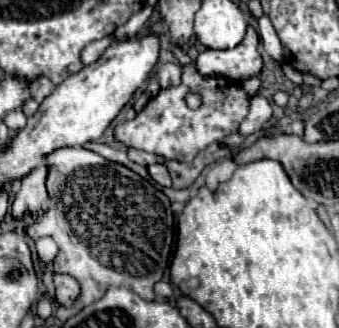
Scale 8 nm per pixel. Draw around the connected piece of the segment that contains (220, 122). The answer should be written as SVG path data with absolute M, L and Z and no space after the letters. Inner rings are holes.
M190 63L182 71L182 83L178 87L162 89L132 121L120 123L114 133L116 139L122 141L126 147L142 149L164 159L190 163L210 143L222 141L230 133L238 131L238 125L248 115L248 99L250 97L242 91L238 81L222 77L202 77L196 71L196 65ZM188 93L198 93L202 97L202 105L198 109L190 109L186 105Z

